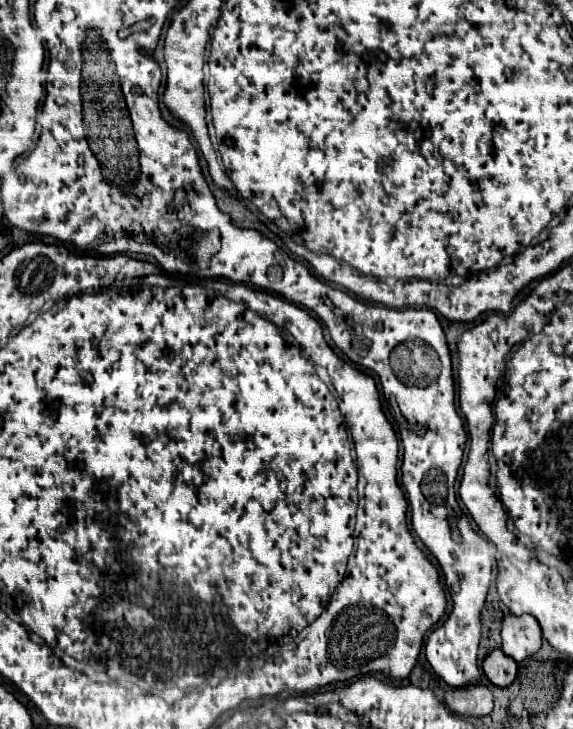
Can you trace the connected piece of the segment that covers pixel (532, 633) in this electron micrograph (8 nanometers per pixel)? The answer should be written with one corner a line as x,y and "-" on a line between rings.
529,614
525,616
507,616
503,620
503,652
515,662
523,662
527,656
541,650
543,636
537,620

